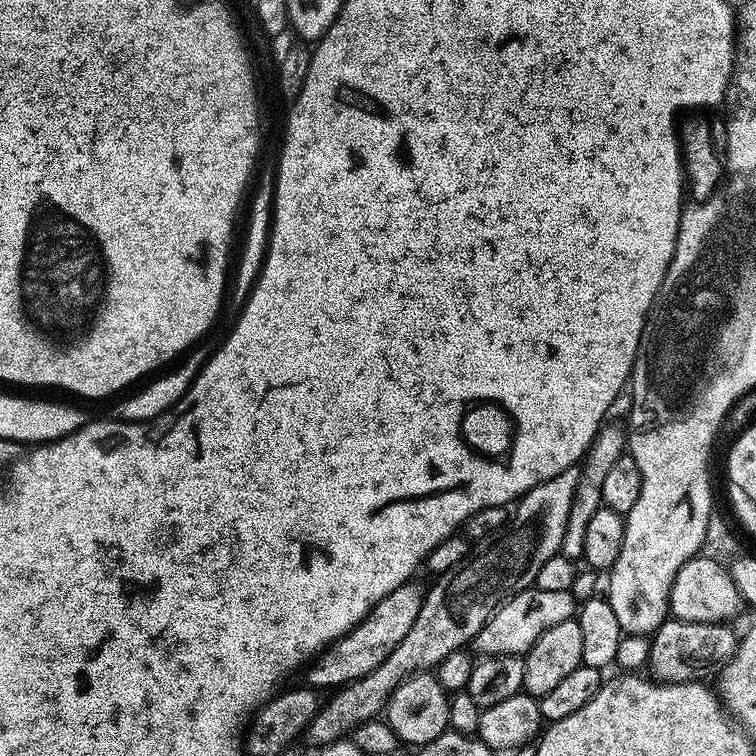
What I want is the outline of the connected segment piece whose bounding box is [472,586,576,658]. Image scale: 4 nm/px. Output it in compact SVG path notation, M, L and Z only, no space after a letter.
M533 586L513 596L488 620L475 636L472 648L482 658L525 655L546 629L571 619L575 612L576 601L571 591L554 592Z

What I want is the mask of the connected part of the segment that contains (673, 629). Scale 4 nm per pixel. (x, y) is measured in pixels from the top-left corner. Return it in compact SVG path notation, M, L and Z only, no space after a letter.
M669 618L660 625L660 629L651 637L651 644L649 646L649 656L647 667L652 668L651 679L661 684L674 684L677 686L688 686L693 682L692 680L700 680L712 667L717 665L723 666L732 659L736 653L736 645L738 643L738 636L731 632L731 627L721 626L718 624L695 624L694 622L686 622L685 620L678 620Z

